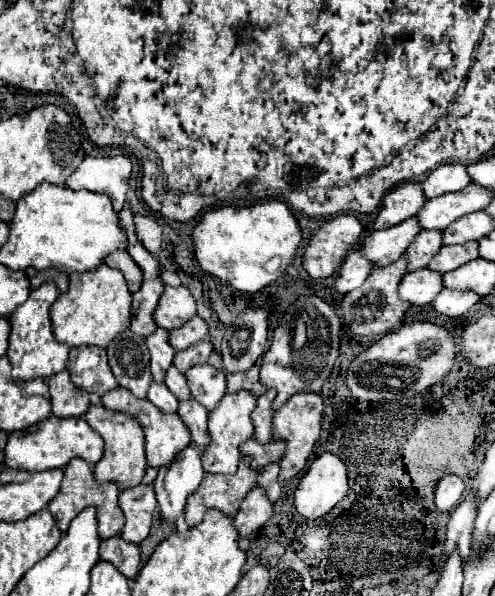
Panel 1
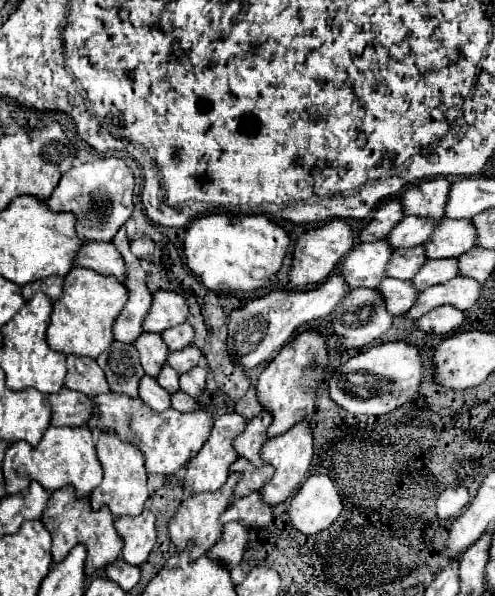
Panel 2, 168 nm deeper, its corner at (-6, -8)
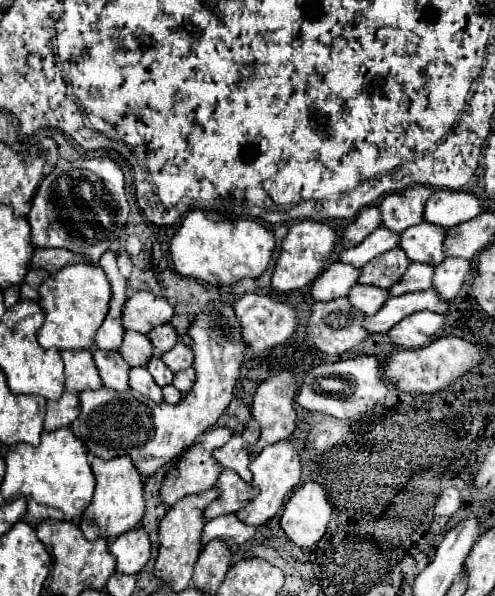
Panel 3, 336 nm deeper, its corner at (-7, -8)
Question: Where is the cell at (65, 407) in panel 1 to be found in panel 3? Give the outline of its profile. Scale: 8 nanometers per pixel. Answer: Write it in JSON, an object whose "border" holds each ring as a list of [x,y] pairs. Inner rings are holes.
{"border":[[[65,392],[59,400],[47,400],[47,414],[43,428],[47,432],[67,428],[79,416],[79,398],[75,394]]]}

